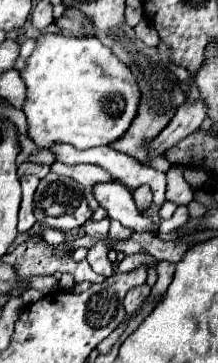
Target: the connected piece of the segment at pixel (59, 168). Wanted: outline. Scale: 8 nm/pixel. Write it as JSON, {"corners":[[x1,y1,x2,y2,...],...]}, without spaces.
{"corners":[[56,161,56,163,50,165,50,169,52,169,56,175,70,177,70,179,74,179,76,183,80,183,83,187,84,197,92,210,96,210,99,207,99,203,92,194,92,185,94,185,94,183,112,181,112,175,106,173,102,167,96,167,96,165,64,165,64,163,58,163,58,161]]}

